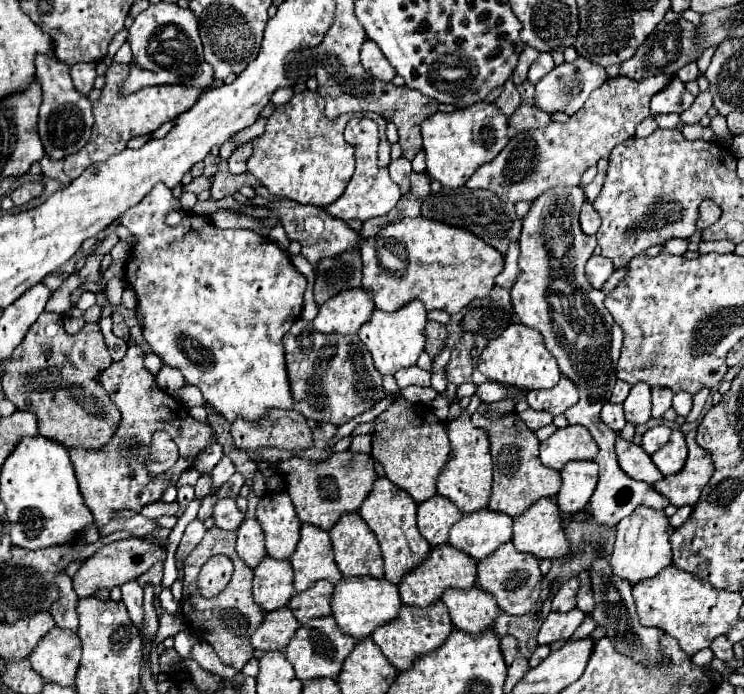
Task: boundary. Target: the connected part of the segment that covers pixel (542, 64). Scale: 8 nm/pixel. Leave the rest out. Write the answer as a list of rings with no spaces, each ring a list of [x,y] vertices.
[[[541,53],[539,57],[537,57],[537,61],[531,65],[531,69],[529,69],[529,81],[531,83],[537,83],[543,75],[547,75],[551,69],[555,67],[555,63],[553,63],[553,57],[551,57],[551,53]]]

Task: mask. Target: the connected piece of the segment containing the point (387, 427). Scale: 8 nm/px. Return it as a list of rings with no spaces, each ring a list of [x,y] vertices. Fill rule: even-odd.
[[[399,397],[387,411],[377,417],[377,427],[373,433],[373,451],[371,455],[385,469],[387,479],[399,489],[407,491],[415,503],[431,499],[439,471],[451,459],[451,441],[447,437],[445,425],[433,415],[430,409],[413,405]]]

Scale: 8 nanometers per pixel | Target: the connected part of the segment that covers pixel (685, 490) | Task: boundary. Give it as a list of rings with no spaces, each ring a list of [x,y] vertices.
[[[695,431],[687,433],[687,447],[689,447],[689,457],[685,467],[677,475],[665,477],[653,485],[653,489],[663,497],[667,497],[669,503],[675,507],[683,507],[683,505],[693,507],[699,501],[703,487],[709,483],[713,475],[711,453],[703,451],[697,445]]]

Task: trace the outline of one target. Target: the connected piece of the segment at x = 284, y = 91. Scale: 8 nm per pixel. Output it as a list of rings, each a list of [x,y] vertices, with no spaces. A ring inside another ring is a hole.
[[[285,87],[278,89],[273,93],[271,97],[271,102],[275,105],[283,105],[287,103],[294,95],[294,90],[291,87]]]

